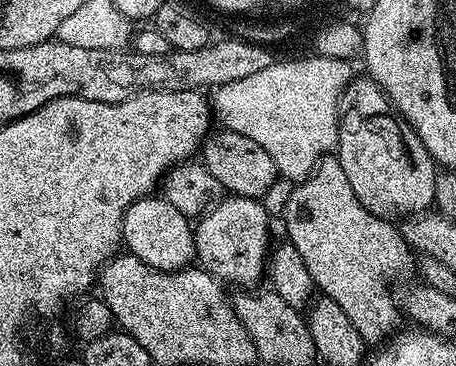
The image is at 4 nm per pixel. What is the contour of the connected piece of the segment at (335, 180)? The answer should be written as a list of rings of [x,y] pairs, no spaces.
[[[329,154],[318,160],[311,175],[294,188],[297,189],[285,200],[285,232],[289,235],[286,237],[288,243],[293,244],[303,257],[316,291],[331,298],[347,313],[355,330],[363,334],[366,345],[377,346],[388,341],[399,328],[399,304],[395,296],[393,301],[392,294],[385,287],[392,280],[407,275],[412,268],[414,271],[414,249],[401,237],[401,229],[396,223],[371,214],[361,205],[359,198],[355,198],[355,190],[351,190],[351,182],[347,182],[347,174],[343,174],[343,166],[337,161],[336,155]]]

